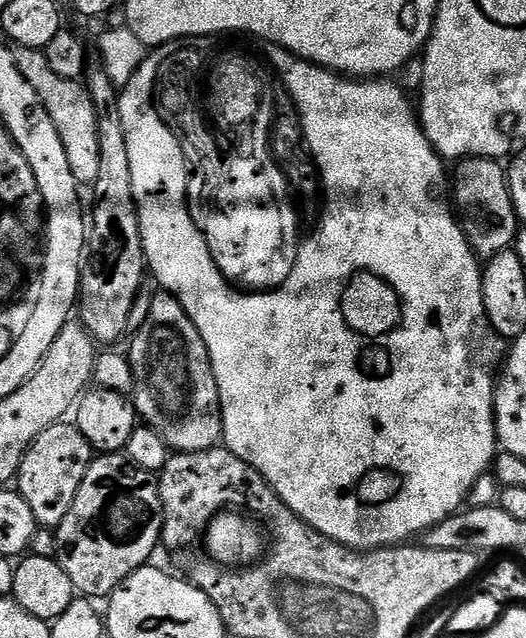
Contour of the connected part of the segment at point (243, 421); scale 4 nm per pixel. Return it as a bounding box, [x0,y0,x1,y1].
[118,45,506,551]

